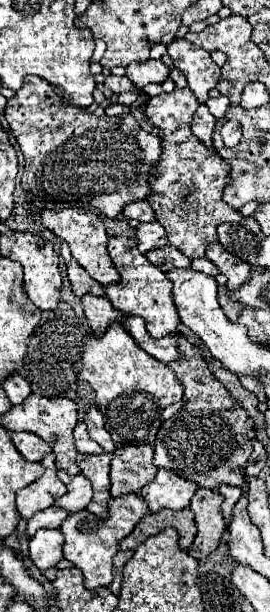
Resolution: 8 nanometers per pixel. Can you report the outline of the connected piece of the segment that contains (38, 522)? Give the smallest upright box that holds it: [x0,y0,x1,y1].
[27,506,69,538]

